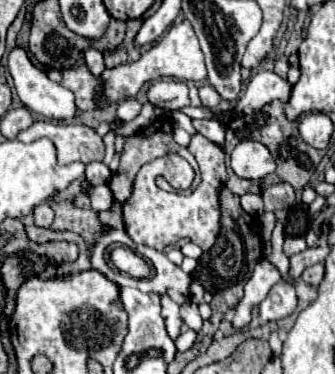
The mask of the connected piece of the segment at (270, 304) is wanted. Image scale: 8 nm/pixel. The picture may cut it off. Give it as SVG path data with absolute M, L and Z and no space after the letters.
M280 281L278 285L274 285L270 289L270 293L266 295L266 299L258 305L262 319L266 321L274 321L274 319L282 319L286 315L290 315L296 309L296 293L294 293L294 285Z

